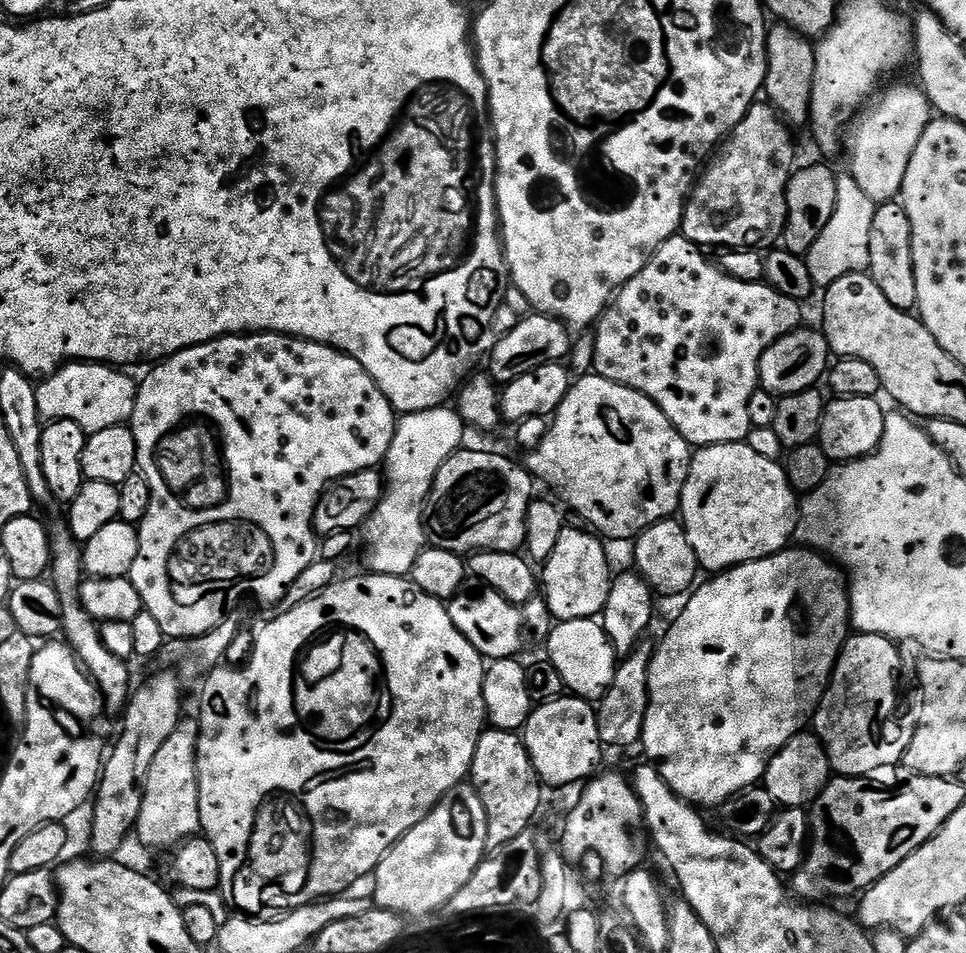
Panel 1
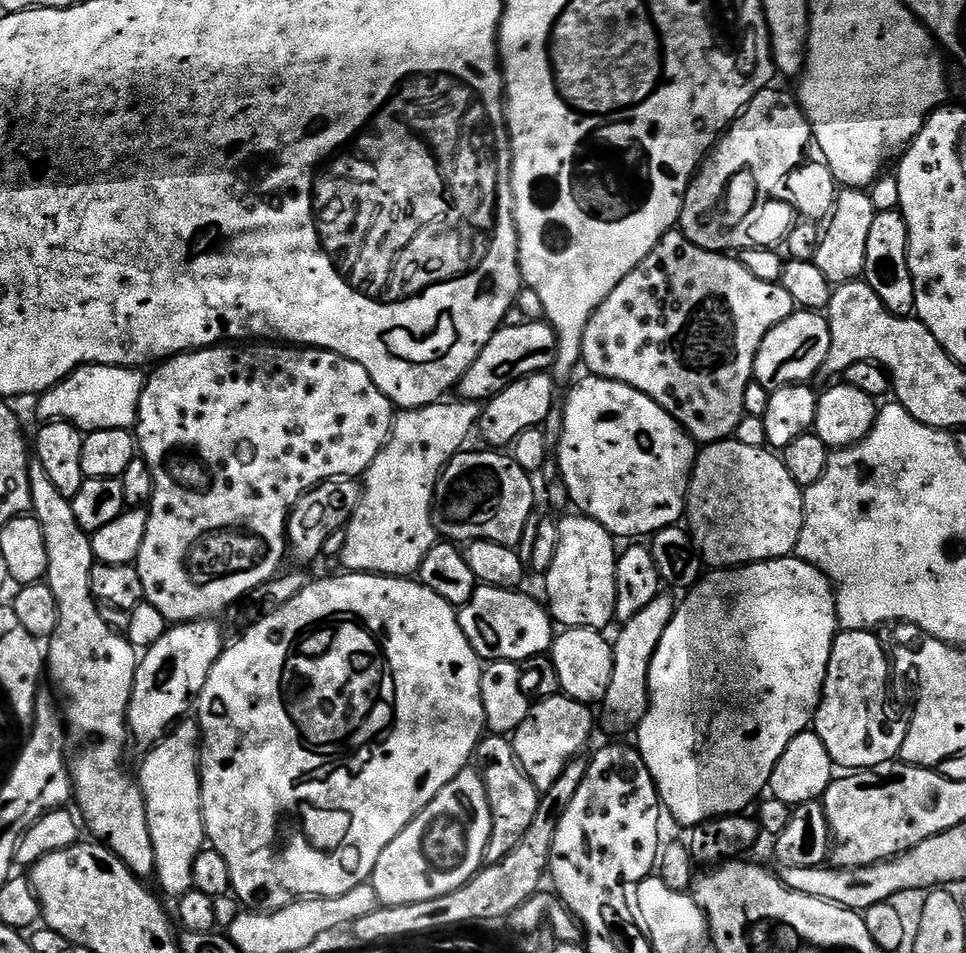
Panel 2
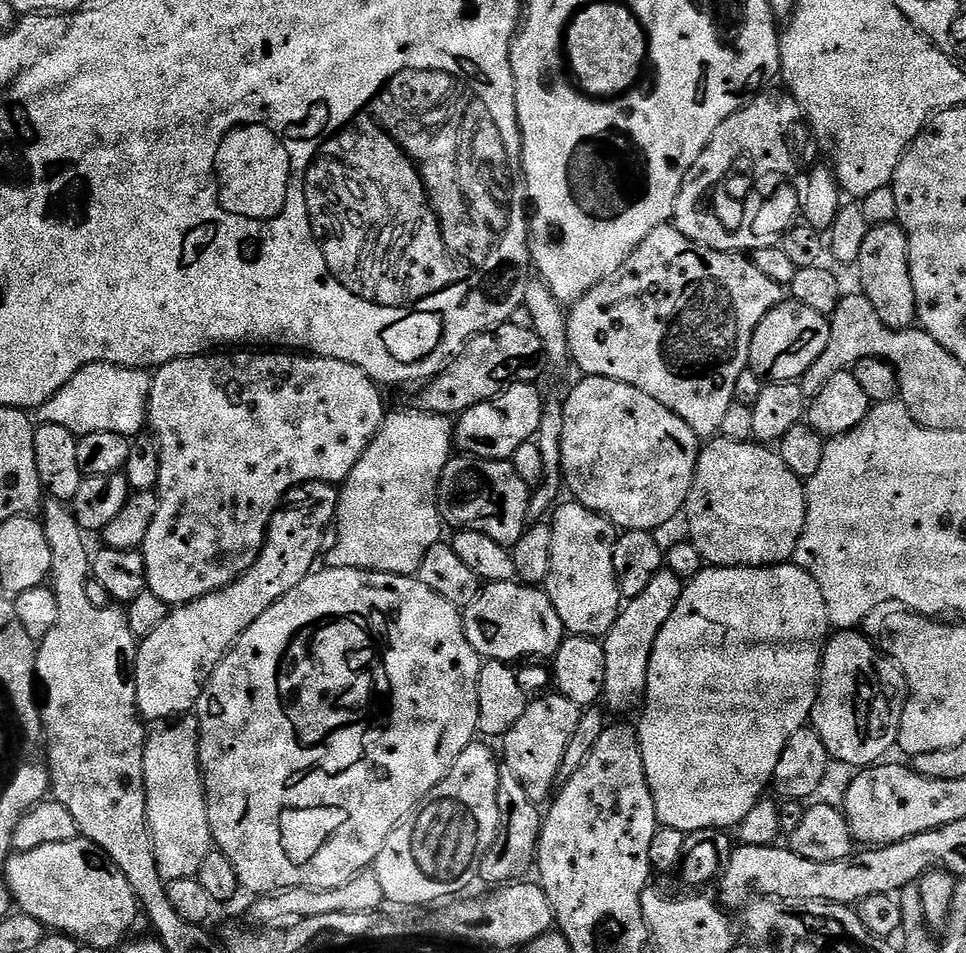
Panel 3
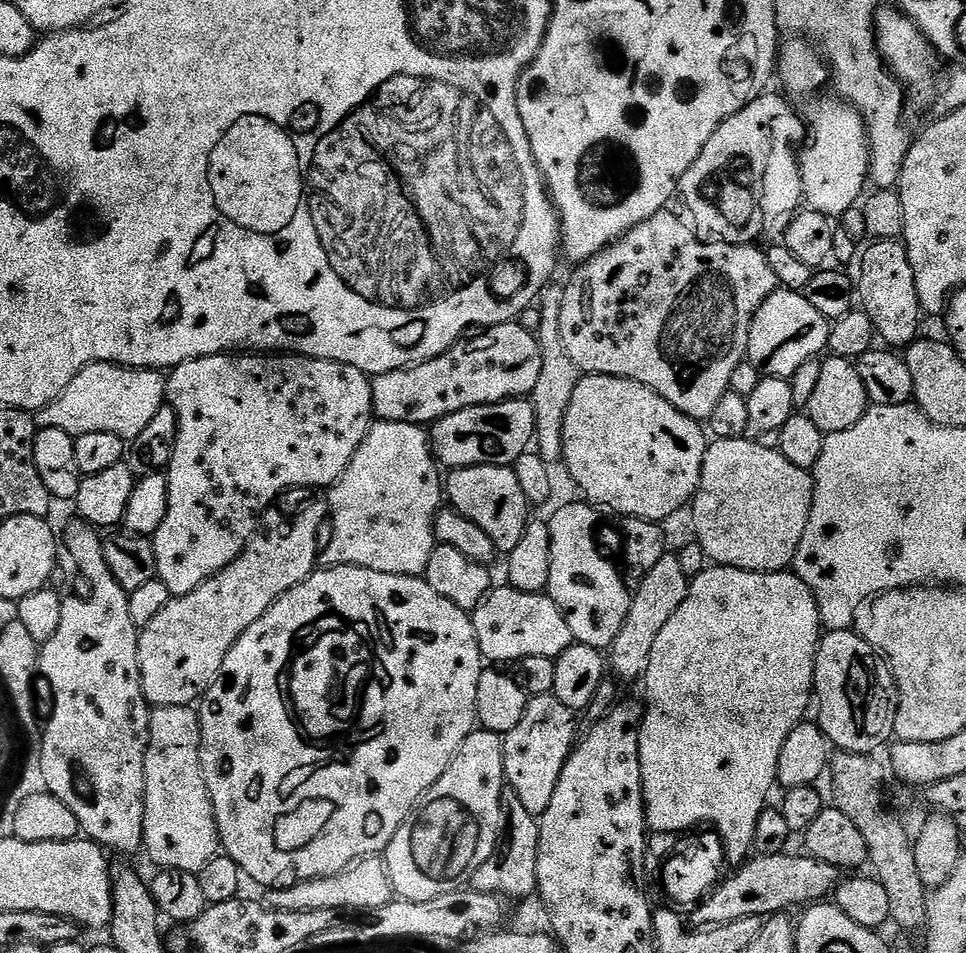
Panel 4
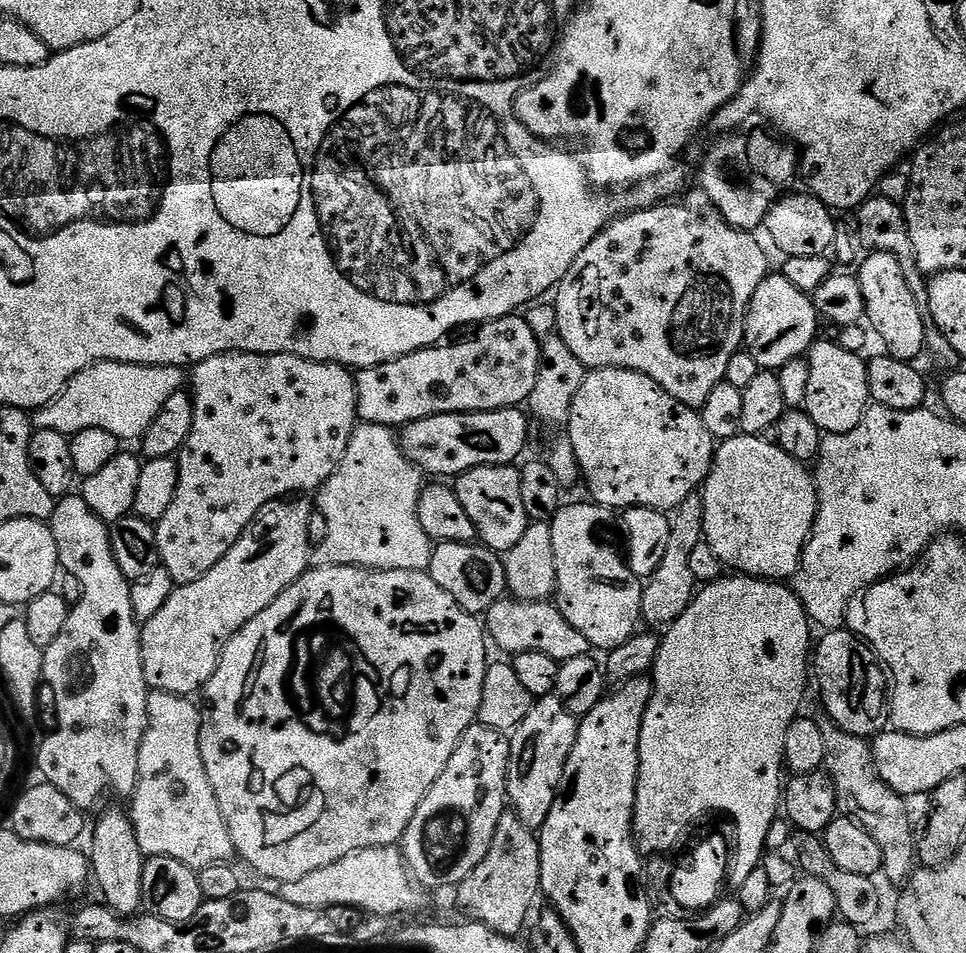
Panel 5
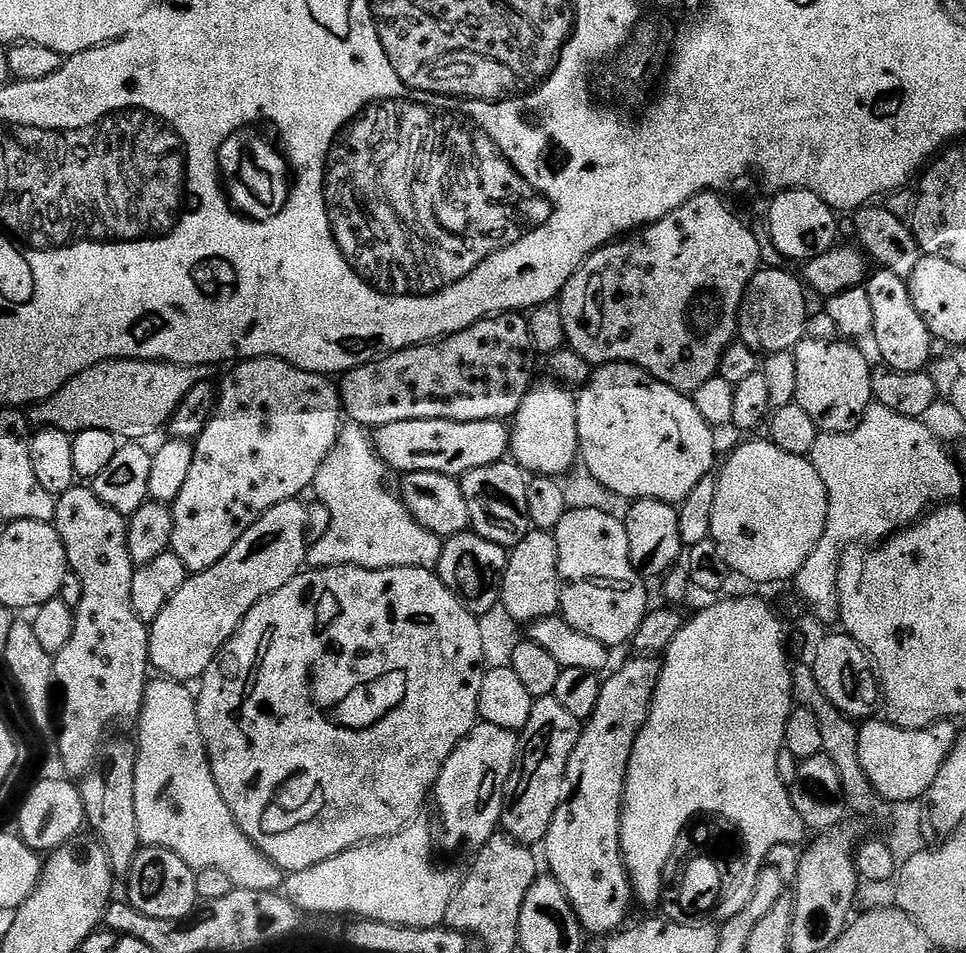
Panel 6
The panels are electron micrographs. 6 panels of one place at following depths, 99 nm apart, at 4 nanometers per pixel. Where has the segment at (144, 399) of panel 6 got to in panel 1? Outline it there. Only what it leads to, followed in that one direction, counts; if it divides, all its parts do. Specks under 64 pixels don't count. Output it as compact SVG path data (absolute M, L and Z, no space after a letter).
M69 362L63 368L56 369L51 376L41 379L36 384L38 414L41 421L69 420L86 434L127 425L134 414L138 384L135 379L132 381L124 372L127 371L103 362Z

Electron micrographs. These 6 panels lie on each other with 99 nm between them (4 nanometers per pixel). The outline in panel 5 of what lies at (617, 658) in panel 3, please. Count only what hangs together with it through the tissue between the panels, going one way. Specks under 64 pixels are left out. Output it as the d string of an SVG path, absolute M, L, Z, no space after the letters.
M697 494L686 498L680 507L675 509L671 517L670 543L666 546L666 554L658 570L654 570L652 576L647 577L642 594L641 617L652 624L667 626L673 624L683 612L692 604L692 597L698 591L698 581L694 574L690 574L690 553L694 546L698 546L704 540L704 498Z

